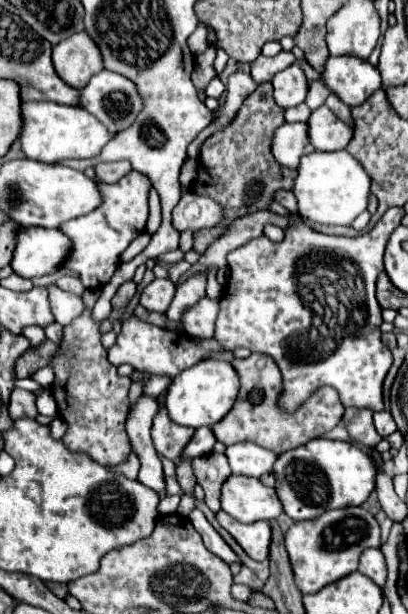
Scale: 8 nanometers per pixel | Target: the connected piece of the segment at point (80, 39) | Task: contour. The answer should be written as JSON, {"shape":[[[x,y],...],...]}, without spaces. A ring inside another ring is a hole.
{"shape":[[[84,31],[54,45],[52,61],[60,79],[74,89],[86,87],[86,81],[104,69],[98,45]]]}

